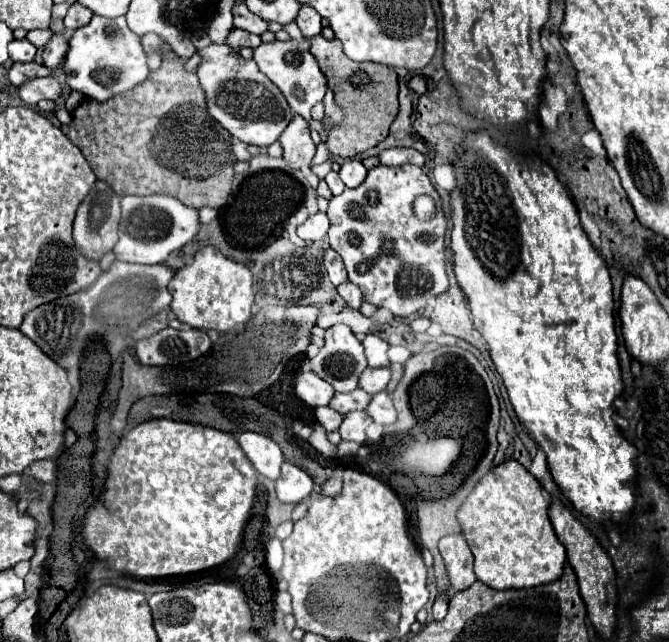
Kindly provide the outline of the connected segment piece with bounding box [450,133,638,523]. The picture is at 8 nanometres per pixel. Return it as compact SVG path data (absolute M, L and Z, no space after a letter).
M468 133L464 137L464 153L456 159L456 175L458 175L458 187L452 191L452 251L454 251L454 273L456 279L462 287L462 291L468 297L470 309L472 309L472 319L474 327L482 333L486 339L492 363L496 365L496 371L502 375L502 381L508 391L508 399L516 411L516 417L520 419L522 427L526 433L540 445L540 449L546 453L548 469L552 473L554 483L558 485L560 493L574 505L576 511L582 515L590 517L596 523L602 521L614 521L614 523L624 523L634 507L634 479L636 479L636 447L628 443L620 431L618 425L614 423L614 399L622 395L624 383L620 375L620 365L616 357L618 349L618 337L614 331L614 299L612 299L612 283L608 269L604 267L604 259L600 259L600 253L592 247L588 241L580 217L576 211L576 205L572 203L564 183L558 181L556 173L544 165L542 161L528 161L520 163L506 147L498 145L488 137L488 133Z

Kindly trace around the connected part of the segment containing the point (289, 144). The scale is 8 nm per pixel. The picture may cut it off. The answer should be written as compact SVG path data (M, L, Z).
M294 115L290 125L284 129L284 133L280 135L280 143L284 147L284 155L290 167L308 167L310 159L316 153L316 145L310 139L310 129L308 129L308 121L304 121L304 117Z

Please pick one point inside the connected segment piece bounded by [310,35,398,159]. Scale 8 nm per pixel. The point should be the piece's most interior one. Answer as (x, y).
(367, 92)

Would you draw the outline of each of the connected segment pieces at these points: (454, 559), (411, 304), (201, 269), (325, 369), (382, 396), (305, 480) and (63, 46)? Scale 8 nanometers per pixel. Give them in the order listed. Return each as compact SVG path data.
M446 535L440 539L440 555L446 561L450 585L454 591L462 591L470 587L476 581L476 575L472 571L472 553L466 543L466 539L458 535Z
M378 165L368 171L366 181L356 189L344 189L344 193L330 199L328 217L330 229L328 239L330 247L342 257L348 279L360 287L364 301L376 307L388 309L396 317L410 317L426 307L426 301L434 295L442 295L448 291L448 275L446 275L446 217L438 211L430 221L420 221L412 213L412 201L418 195L432 195L438 199L434 185L430 183L428 175L418 165Z
M202 247L190 265L176 271L170 283L170 309L182 323L194 329L214 329L218 333L226 333L250 319L250 309L254 303L252 283L252 271L246 265L224 257L216 247Z
M348 325L330 327L324 347L310 363L312 371L340 393L354 391L358 387L358 377L368 367L364 347Z
M380 391L372 397L370 405L366 407L368 415L376 421L376 423L382 423L382 425L390 425L396 421L396 409L392 405L392 397L386 393L386 391Z
M286 461L282 467L282 475L276 481L278 499L282 503L296 505L296 503L308 499L312 489L314 489L314 481L310 479L310 475L304 473L300 467Z
M54 33L52 39L44 47L44 53L42 53L44 55L44 65L54 71L56 67L62 65L62 59L64 59L66 51L68 51L68 39L62 33Z

